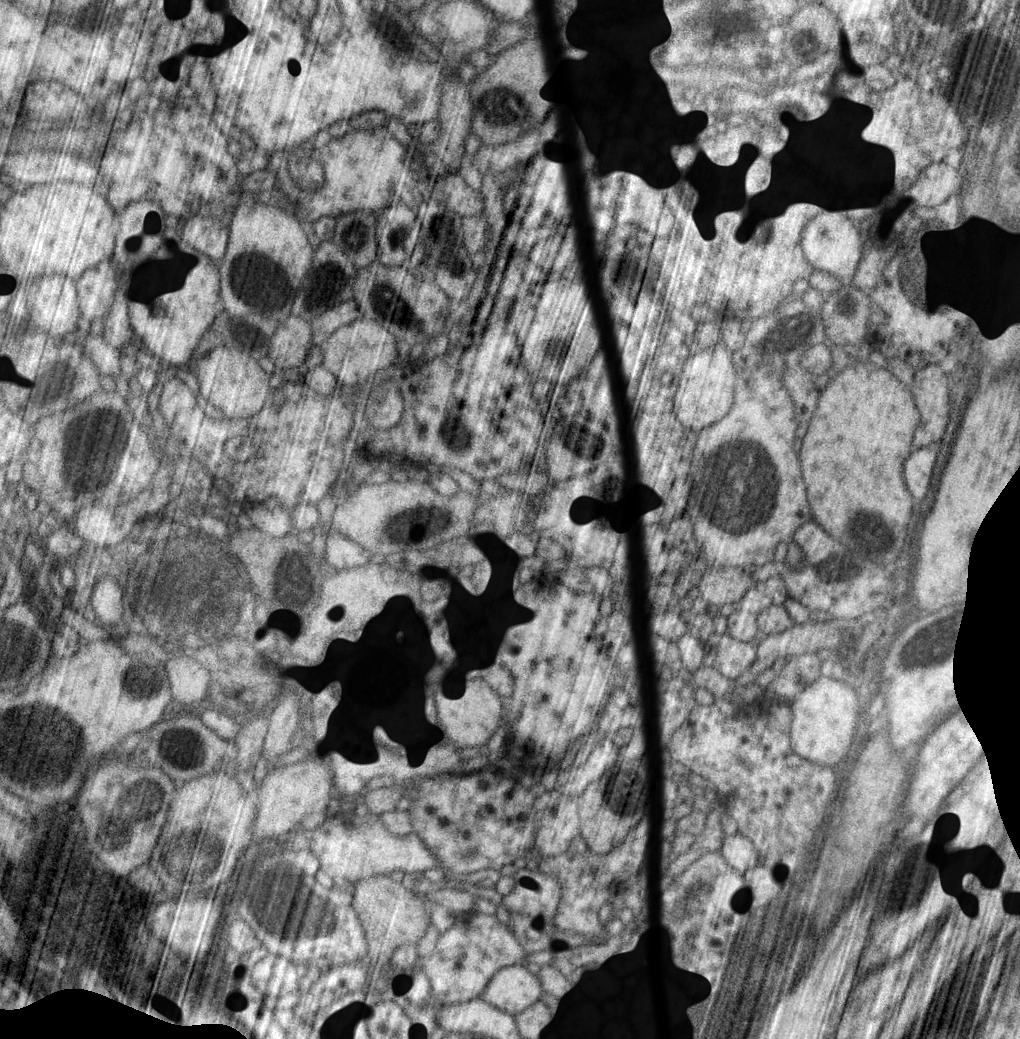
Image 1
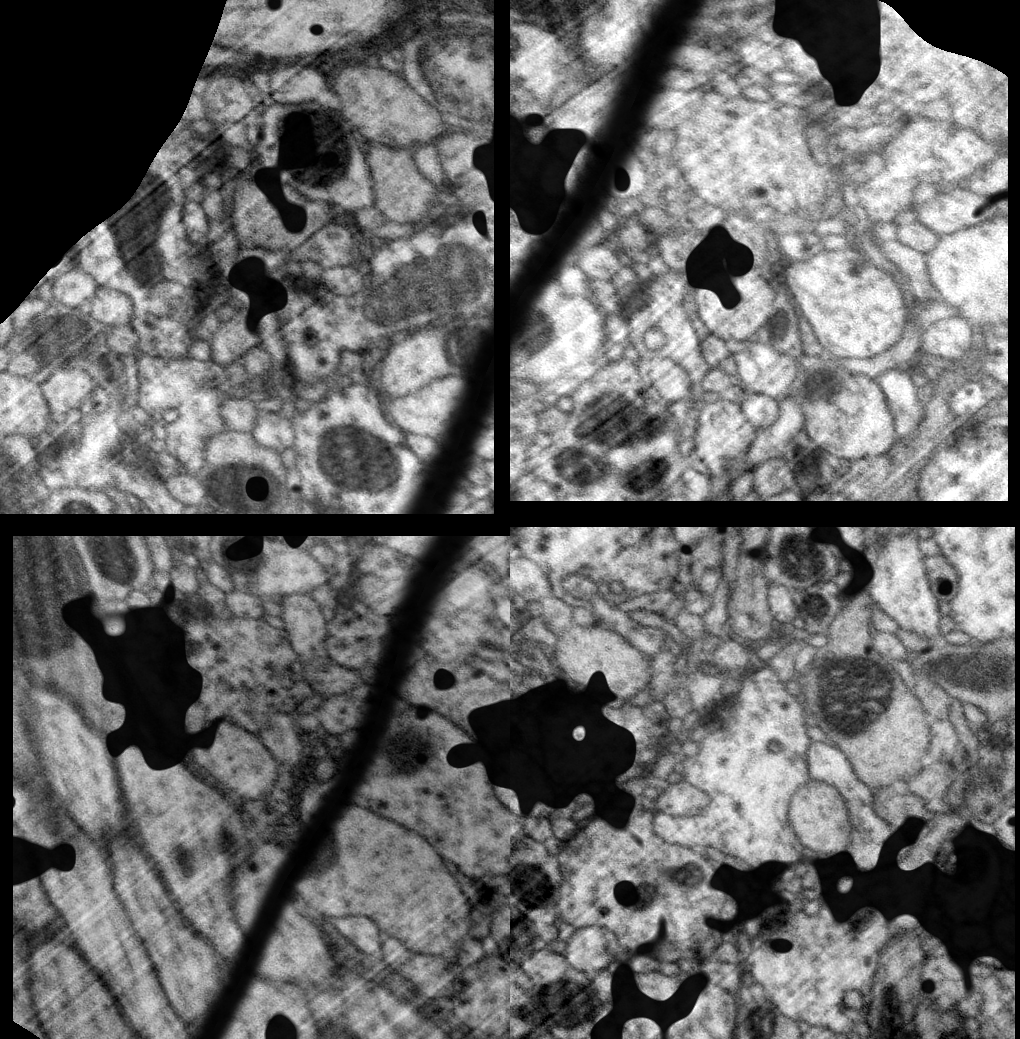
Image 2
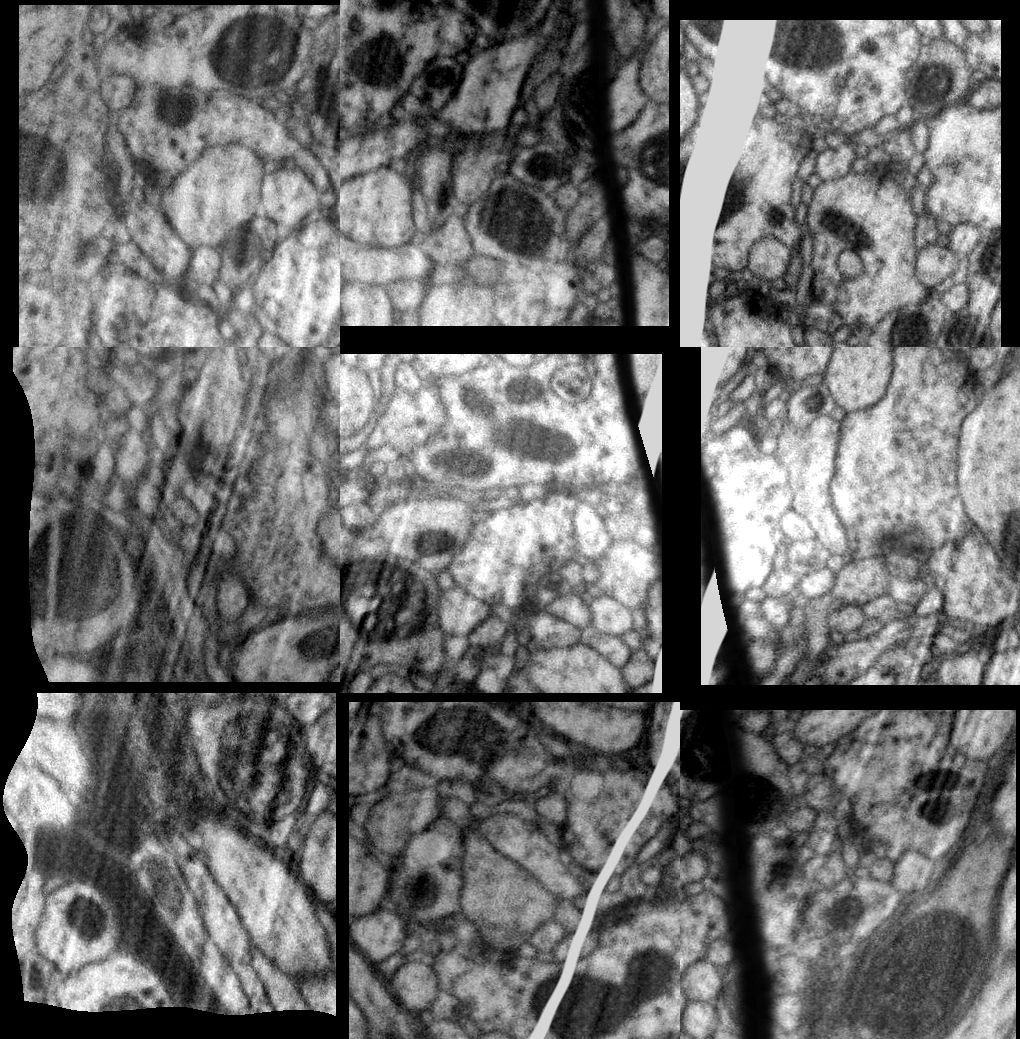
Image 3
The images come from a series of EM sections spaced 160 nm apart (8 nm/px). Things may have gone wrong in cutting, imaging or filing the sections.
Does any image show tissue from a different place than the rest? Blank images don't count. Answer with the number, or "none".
none

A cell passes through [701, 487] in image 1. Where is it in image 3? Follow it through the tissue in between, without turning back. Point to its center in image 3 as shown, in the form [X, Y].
[896, 491]

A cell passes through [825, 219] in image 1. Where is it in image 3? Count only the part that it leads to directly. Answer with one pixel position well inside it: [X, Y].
[934, 264]

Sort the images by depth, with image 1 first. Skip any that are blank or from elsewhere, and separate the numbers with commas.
1, 2, 3

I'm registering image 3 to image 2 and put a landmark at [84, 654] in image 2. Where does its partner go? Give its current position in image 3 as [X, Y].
[963, 887]

